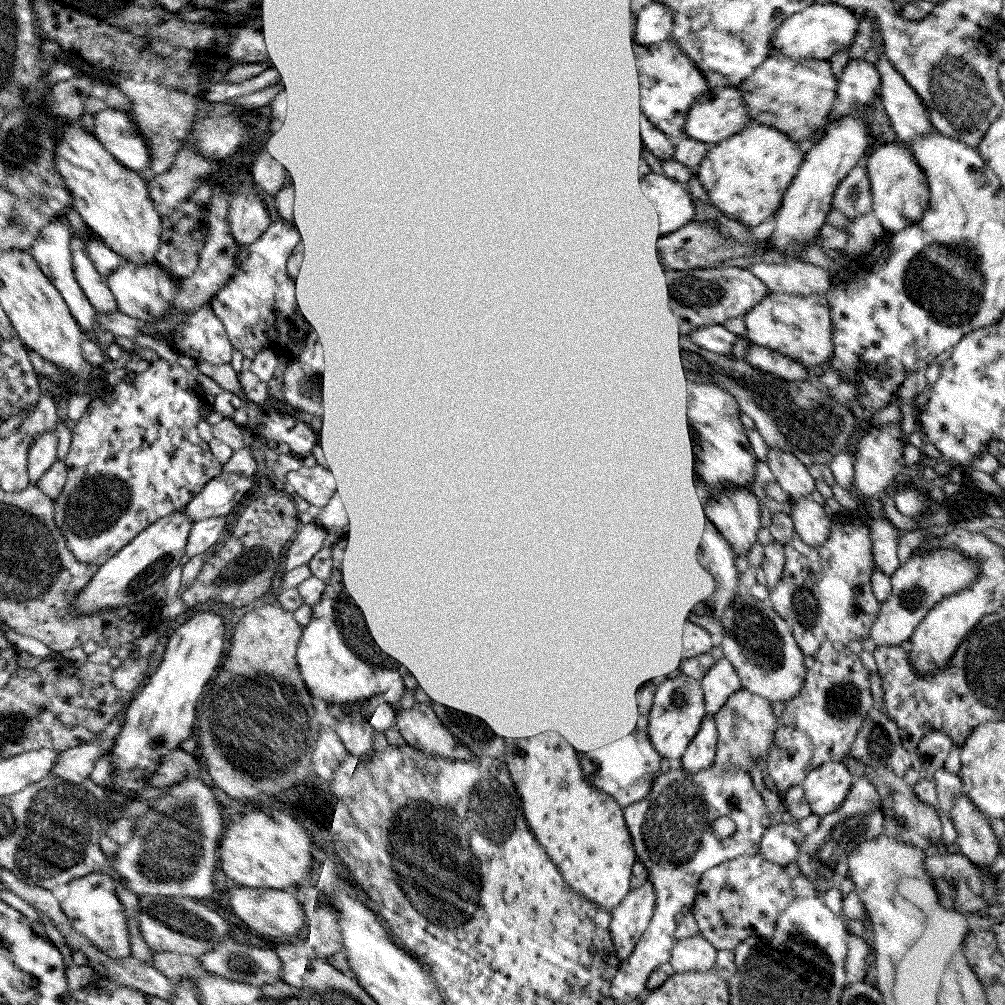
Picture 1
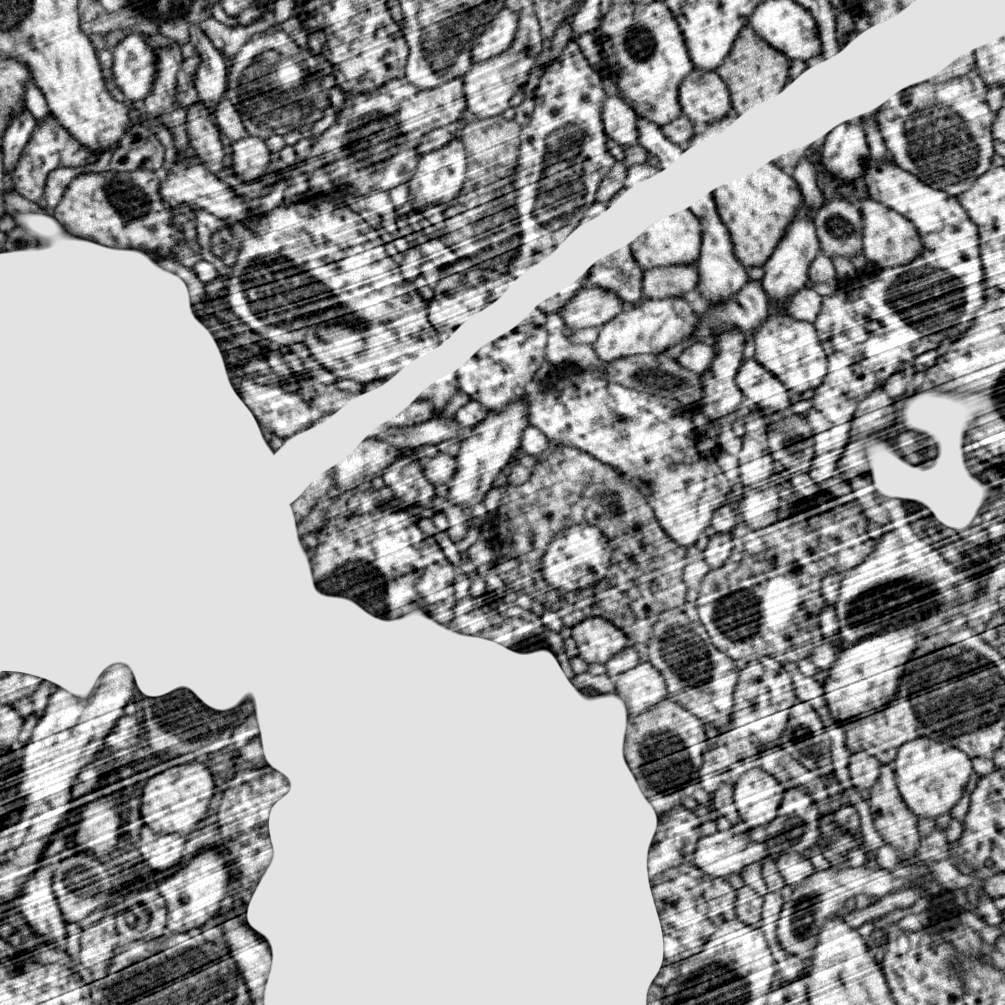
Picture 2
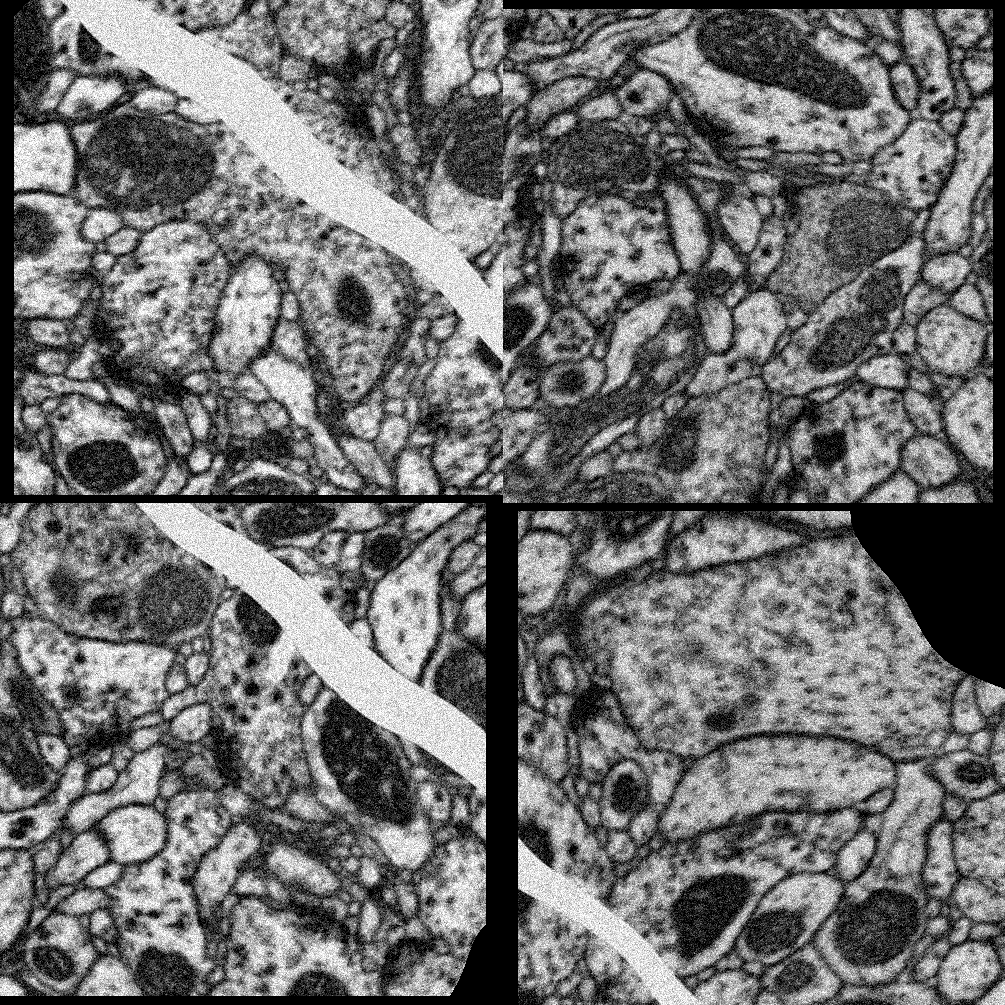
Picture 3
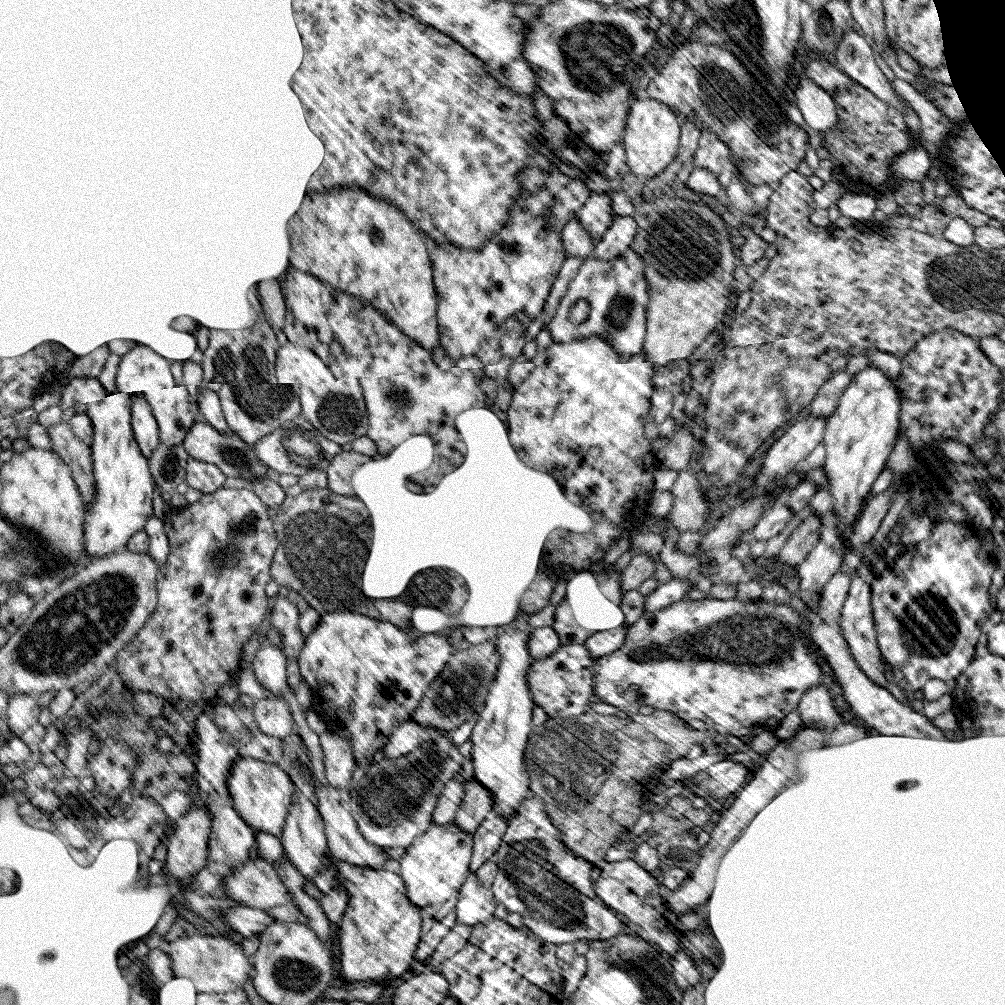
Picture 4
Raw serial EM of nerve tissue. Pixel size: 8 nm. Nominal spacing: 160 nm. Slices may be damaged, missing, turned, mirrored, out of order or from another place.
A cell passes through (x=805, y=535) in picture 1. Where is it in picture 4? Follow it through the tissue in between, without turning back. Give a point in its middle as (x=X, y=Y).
(x=269, y=668)

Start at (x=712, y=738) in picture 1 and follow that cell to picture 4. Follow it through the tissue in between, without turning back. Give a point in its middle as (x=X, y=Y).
(x=270, y=294)

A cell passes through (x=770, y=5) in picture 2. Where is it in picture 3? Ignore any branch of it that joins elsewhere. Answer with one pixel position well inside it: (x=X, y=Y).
(x=155, y=906)

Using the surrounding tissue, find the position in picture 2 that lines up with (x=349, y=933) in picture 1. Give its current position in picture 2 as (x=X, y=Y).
(x=209, y=898)

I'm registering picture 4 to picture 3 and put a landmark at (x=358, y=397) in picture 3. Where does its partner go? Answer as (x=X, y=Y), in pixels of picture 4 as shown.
(x=718, y=487)

